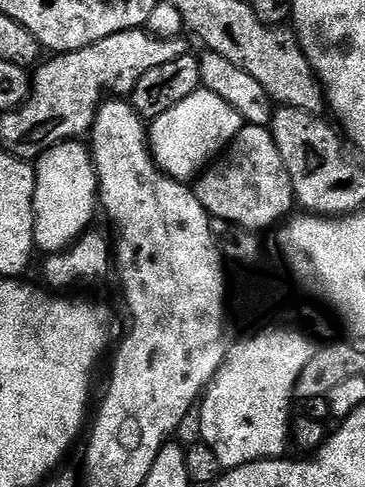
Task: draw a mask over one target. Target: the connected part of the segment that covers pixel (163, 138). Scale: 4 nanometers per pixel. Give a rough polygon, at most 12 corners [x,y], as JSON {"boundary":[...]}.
{"boundary":[[200,89],[149,126],[151,154],[191,180],[245,125]]}

